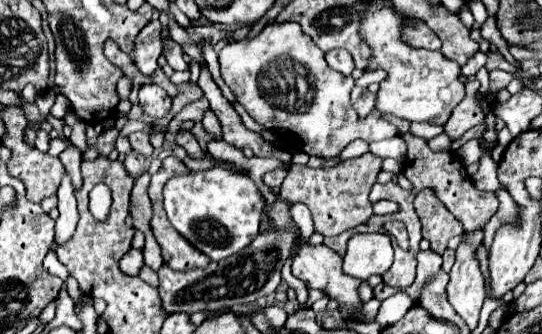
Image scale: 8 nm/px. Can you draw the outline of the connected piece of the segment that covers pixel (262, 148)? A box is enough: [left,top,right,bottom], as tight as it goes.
[198,63,292,163]

